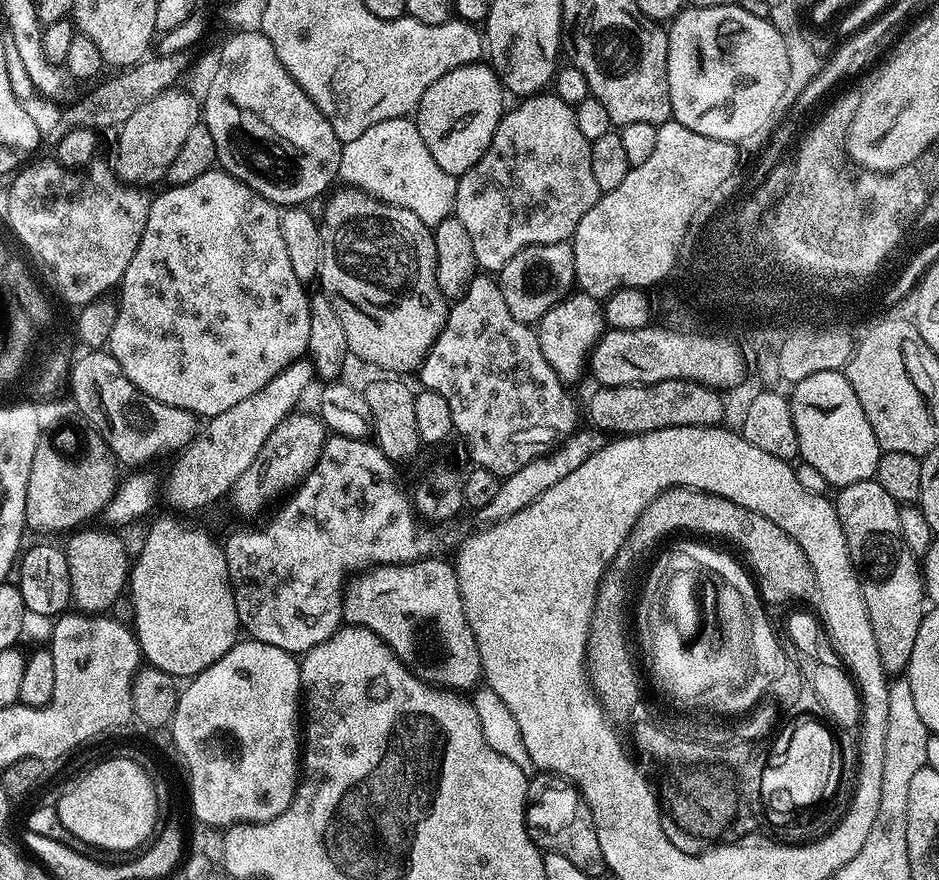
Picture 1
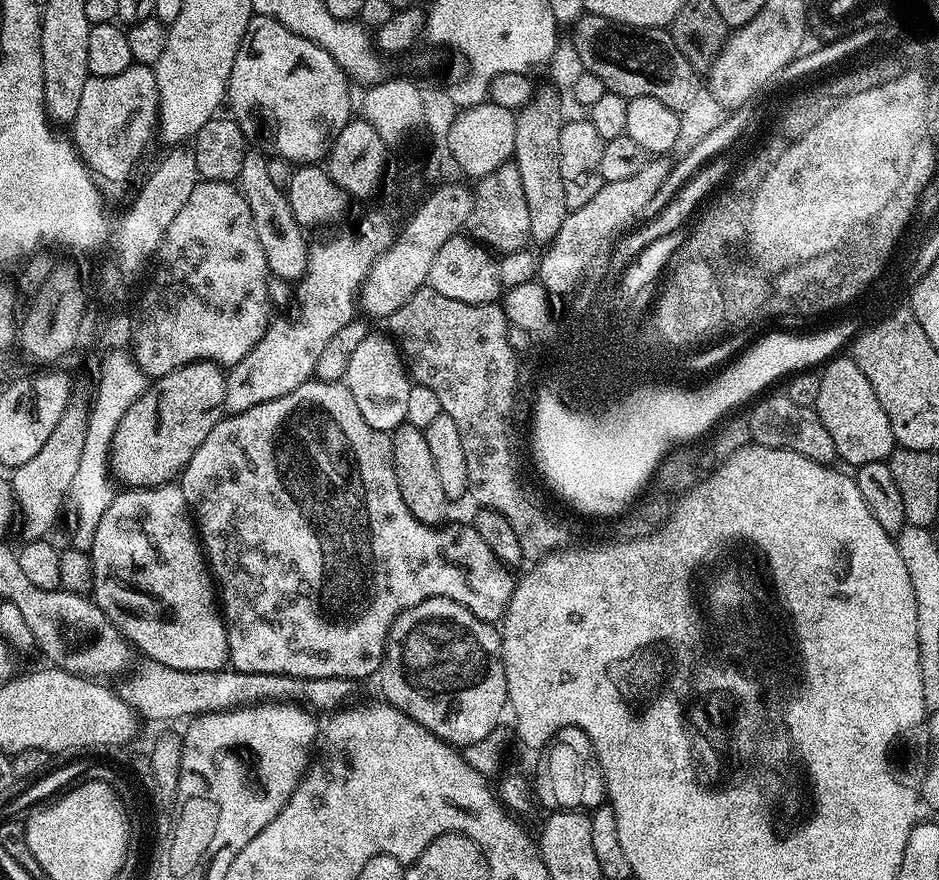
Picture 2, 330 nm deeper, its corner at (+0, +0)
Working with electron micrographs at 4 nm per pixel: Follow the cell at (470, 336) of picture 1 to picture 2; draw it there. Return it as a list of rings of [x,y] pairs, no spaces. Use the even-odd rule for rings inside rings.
[[[423,287],[417,290],[410,298],[410,302],[403,304],[398,310],[394,310],[392,316],[387,317],[387,331],[396,342],[400,355],[403,356],[409,377],[415,383],[427,386],[434,390],[434,394],[442,401],[442,410],[445,416],[454,418],[454,426],[458,426],[458,434],[462,434],[462,450],[466,454],[466,470],[468,471],[468,496],[476,499],[479,507],[498,510],[506,522],[512,521],[512,470],[522,470],[514,466],[522,466],[521,457],[518,450],[511,445],[510,435],[508,435],[508,414],[510,410],[517,410],[518,399],[516,400],[516,360],[518,354],[511,348],[508,341],[508,329],[510,327],[503,307],[499,303],[494,304],[471,304],[470,302],[454,302],[454,298],[446,298],[446,294],[438,294],[438,290],[430,287]]]

